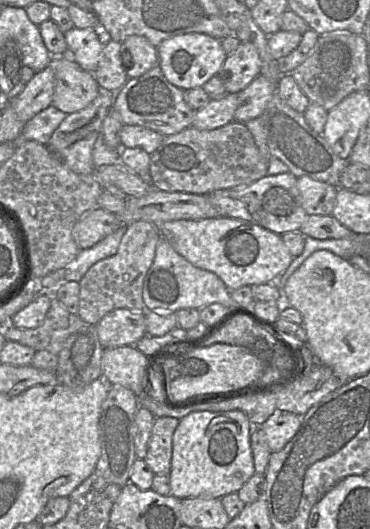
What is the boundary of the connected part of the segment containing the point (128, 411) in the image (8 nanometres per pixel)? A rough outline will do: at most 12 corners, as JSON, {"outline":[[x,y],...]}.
{"outline":[[110,384],[101,407],[94,472],[129,482],[138,396]]}

